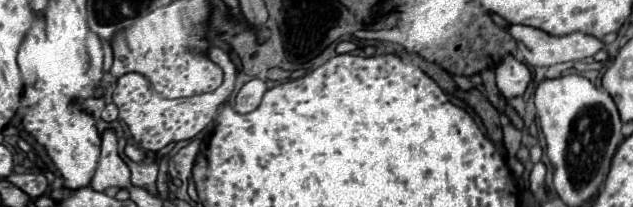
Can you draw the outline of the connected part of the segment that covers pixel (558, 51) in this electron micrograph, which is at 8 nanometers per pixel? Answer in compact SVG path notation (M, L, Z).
M511 26L509 34L517 40L517 50L531 66L553 66L557 62L575 62L595 56L605 48L603 40L573 32L567 36L551 36L531 26Z

